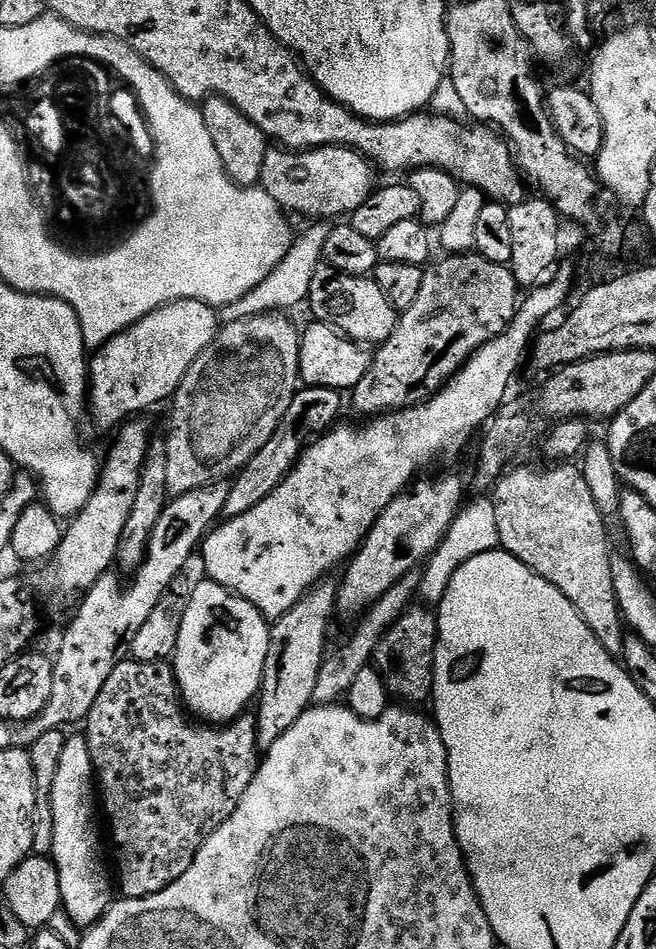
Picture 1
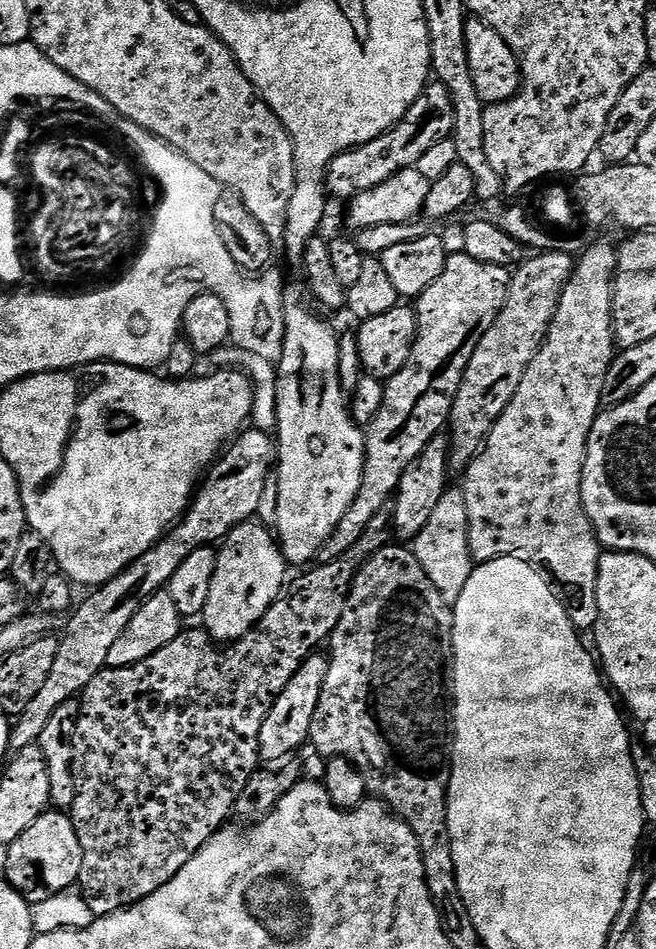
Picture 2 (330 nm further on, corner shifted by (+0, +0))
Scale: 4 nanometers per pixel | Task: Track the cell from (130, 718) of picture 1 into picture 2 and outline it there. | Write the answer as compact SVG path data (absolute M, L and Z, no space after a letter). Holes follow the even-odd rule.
M386 507L378 510L378 514L374 514L374 518L368 523L366 530L362 530L362 538L358 538L358 542L354 542L354 546L350 546L350 550L346 550L346 554L342 554L337 560L331 562L317 563L305 571L309 571L305 576L298 577L292 592L290 588L281 595L280 599L274 601L270 610L266 610L263 618L241 640L233 640L227 646L221 646L208 635L203 627L185 627L178 634L178 638L174 638L174 642L162 646L162 650L158 650L158 654L154 654L134 666L126 666L125 668L105 666L92 679L90 686L84 688L80 700L80 717L76 723L76 733L74 734L72 765L74 766L76 797L74 798L74 806L70 809L70 815L74 822L74 830L78 834L78 842L82 846L82 870L78 884L90 906L93 917L109 916L120 912L123 908L129 908L131 904L142 902L150 894L154 894L159 888L166 886L166 882L170 882L170 878L174 878L174 874L178 874L178 870L182 870L182 866L186 866L186 862L190 862L190 858L194 858L194 854L198 854L198 850L202 850L204 843L229 823L228 815L230 817L233 815L242 790L246 790L248 779L261 767L260 731L262 724L266 722L266 714L270 714L278 694L282 694L282 690L286 690L286 682L290 682L290 678L294 678L294 674L298 674L302 662L306 662L306 658L313 655L319 649L316 647L323 640L325 643L338 626L338 622L342 618L342 610L346 610L346 598L352 585L352 579L356 576L356 571L366 561L372 560L374 554L378 554L378 550L387 548L389 544L393 543L393 540L392 509Z

